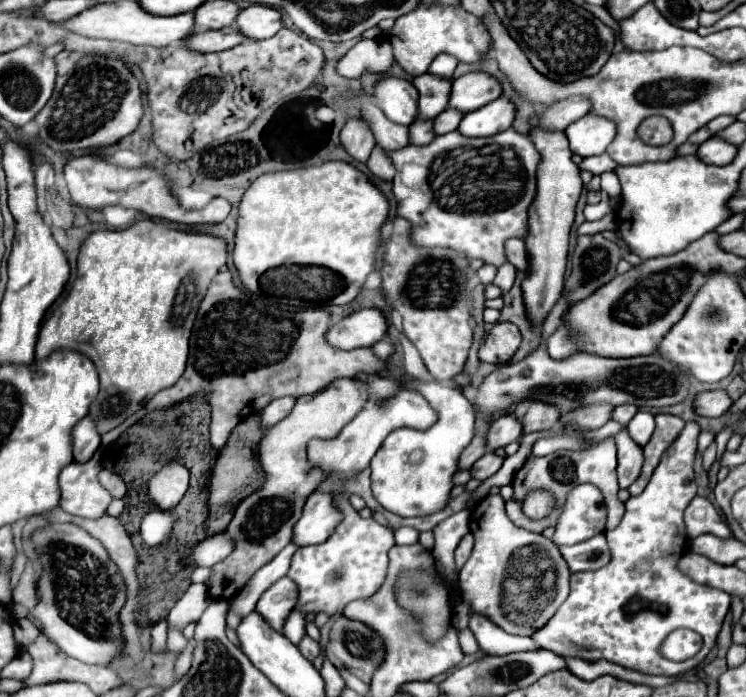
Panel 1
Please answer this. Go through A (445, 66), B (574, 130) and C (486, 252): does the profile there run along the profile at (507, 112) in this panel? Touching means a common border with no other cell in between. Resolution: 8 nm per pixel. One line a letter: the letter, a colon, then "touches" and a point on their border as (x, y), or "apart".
A: apart
B: apart
C: touches (482, 137)

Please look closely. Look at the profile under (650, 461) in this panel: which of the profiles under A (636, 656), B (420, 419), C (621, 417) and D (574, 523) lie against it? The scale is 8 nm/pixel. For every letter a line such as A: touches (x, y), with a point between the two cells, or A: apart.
A: touches (659, 461)
B: apart
C: apart
D: apart

